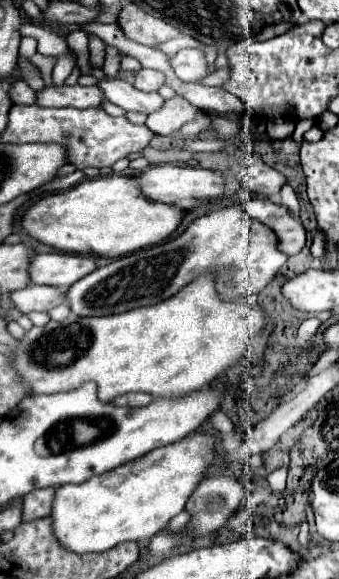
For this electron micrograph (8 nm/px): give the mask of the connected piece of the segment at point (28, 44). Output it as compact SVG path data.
M22 37L19 46L19 56L30 59L36 53L36 39L34 37Z

